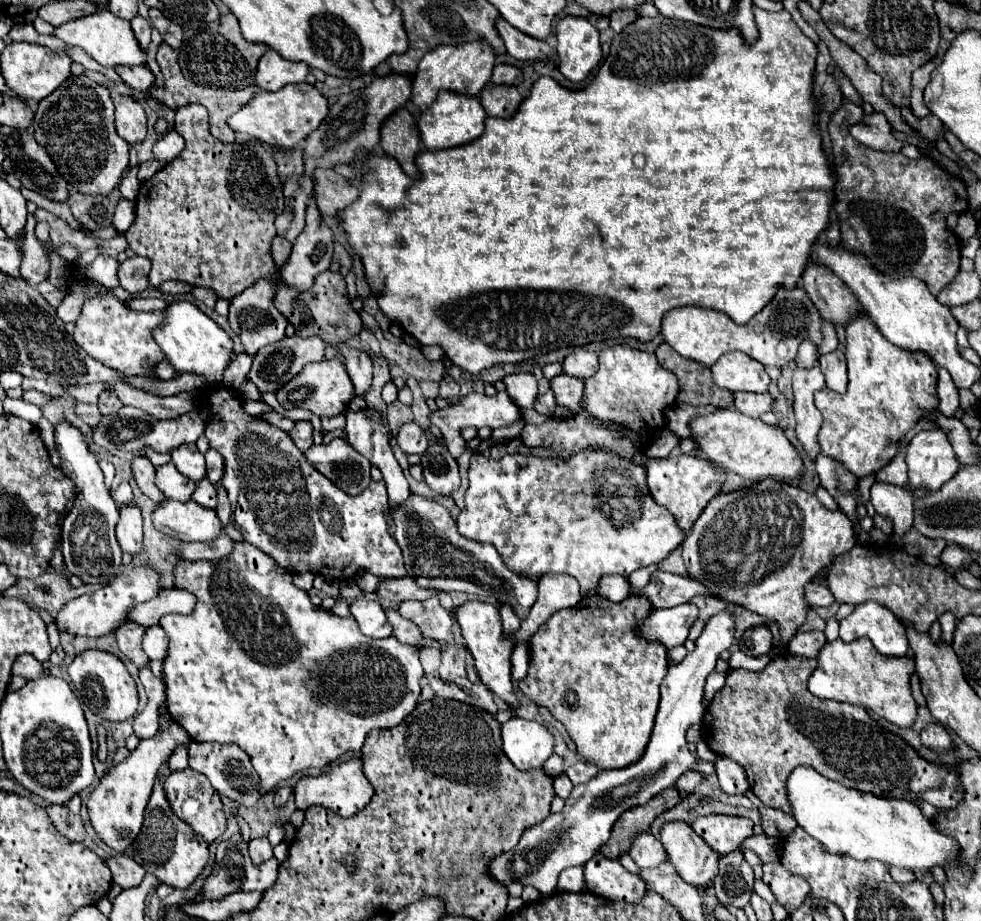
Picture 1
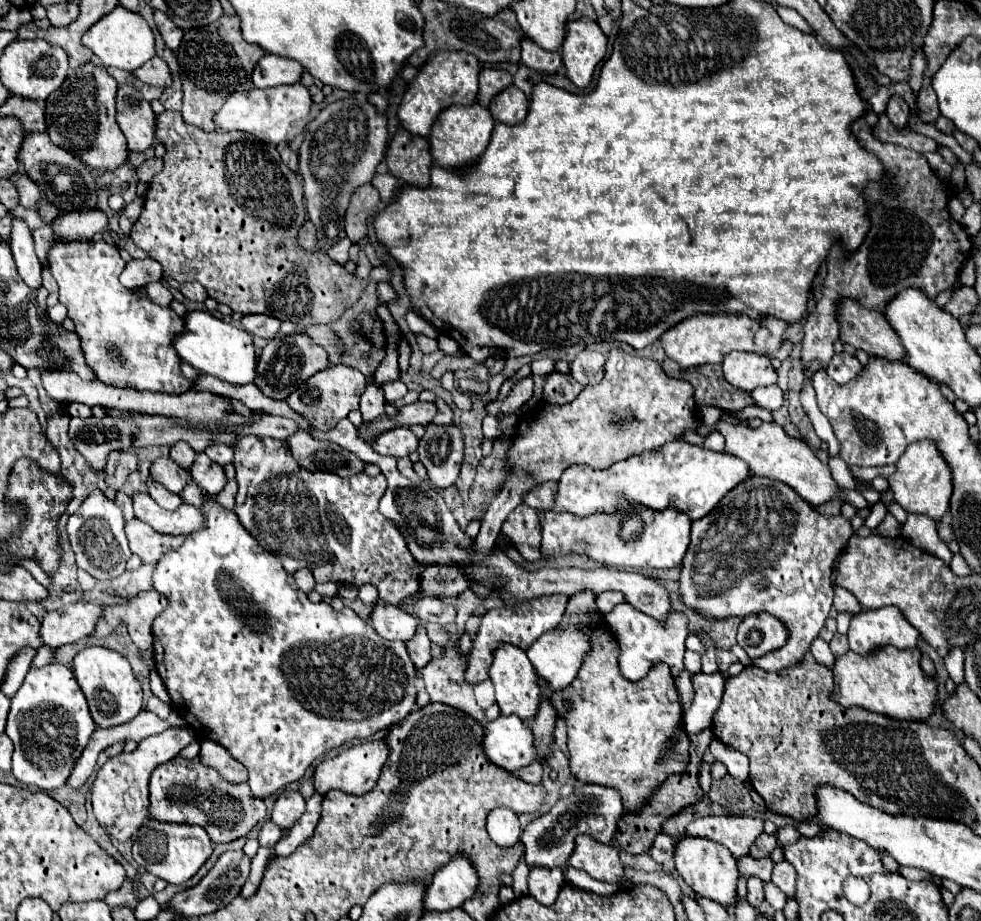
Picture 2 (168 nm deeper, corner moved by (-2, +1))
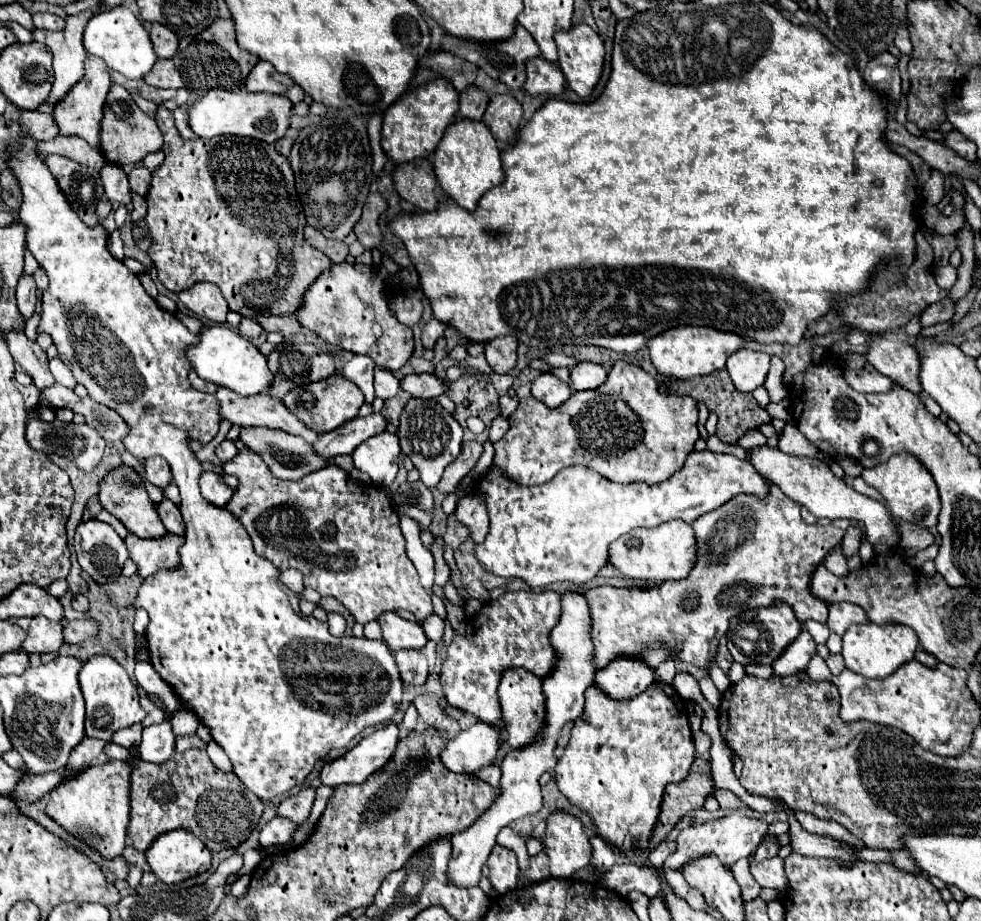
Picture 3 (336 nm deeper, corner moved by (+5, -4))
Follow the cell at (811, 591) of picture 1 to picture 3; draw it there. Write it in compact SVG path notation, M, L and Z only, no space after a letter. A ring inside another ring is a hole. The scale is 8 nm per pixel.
M829 603L829 619L827 625L831 631L843 635L851 625L865 623L867 615L861 613L861 607L855 603Z

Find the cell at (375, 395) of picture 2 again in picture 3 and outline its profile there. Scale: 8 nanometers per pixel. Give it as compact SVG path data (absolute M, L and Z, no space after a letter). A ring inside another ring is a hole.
M355 355L345 367L343 367L343 375L351 377L351 381L363 391L365 395L365 403L373 403L375 399L375 391L373 391L373 369L375 363L373 359L367 359L365 355Z

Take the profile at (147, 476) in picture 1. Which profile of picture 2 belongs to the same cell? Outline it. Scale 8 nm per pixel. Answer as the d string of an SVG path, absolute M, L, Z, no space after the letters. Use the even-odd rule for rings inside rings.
M148 478L148 492L154 498L154 502L160 504L162 508L166 508L166 510L176 510L182 504L182 500L180 500L178 494L170 494L170 490L166 490L164 486L160 486L152 478Z

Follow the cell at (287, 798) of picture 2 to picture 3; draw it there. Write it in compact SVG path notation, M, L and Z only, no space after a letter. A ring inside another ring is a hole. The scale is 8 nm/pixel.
M303 789L303 791L299 791L297 795L287 797L287 799L279 805L277 815L279 815L279 817L285 817L285 819L289 819L289 821L293 821L293 823L303 823L303 821L309 817L313 799L315 799L315 791L313 791L313 789Z

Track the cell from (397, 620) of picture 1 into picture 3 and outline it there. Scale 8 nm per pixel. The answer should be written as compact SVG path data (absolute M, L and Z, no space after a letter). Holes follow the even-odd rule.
M407 649L407 651L395 651L395 661L399 667L399 675L403 683L421 685L427 679L427 659L421 651Z

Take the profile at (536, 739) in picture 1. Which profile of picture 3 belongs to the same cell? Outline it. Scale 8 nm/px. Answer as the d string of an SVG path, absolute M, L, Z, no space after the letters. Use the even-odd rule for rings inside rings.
M475 723L467 731L449 739L441 761L453 773L477 773L483 767L495 765L501 749L499 729L487 723Z

